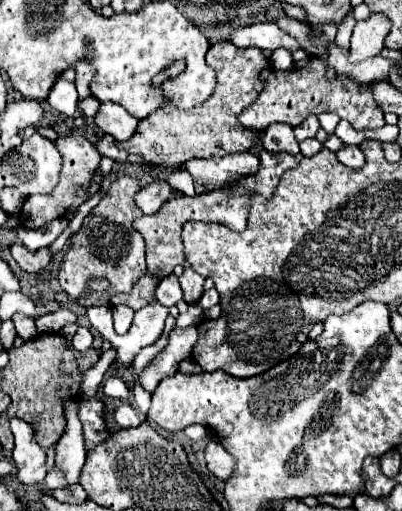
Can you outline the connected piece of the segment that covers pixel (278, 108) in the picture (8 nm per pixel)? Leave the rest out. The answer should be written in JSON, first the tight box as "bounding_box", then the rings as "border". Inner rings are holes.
{"bounding_box":[239,57,385,131],"border":[[[315,57],[305,59],[301,65],[295,65],[287,71],[271,71],[259,99],[255,99],[255,103],[243,111],[239,121],[247,129],[263,131],[265,127],[269,127],[273,123],[287,123],[291,127],[297,127],[309,115],[319,115],[325,111],[337,113],[341,119],[347,119],[357,131],[379,129],[385,125],[383,113],[379,111],[379,105],[375,103],[369,85],[359,85],[345,77],[327,79],[325,63]]]}

